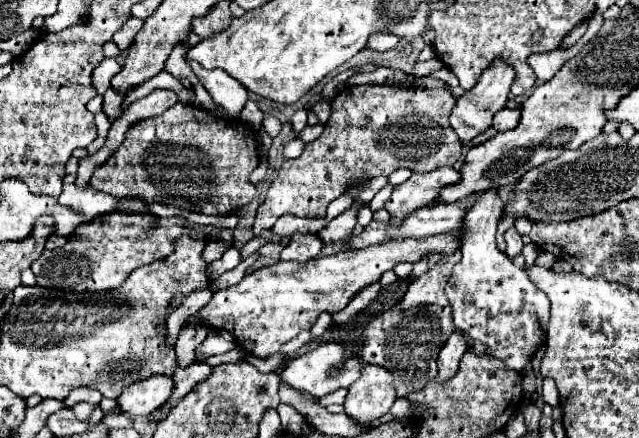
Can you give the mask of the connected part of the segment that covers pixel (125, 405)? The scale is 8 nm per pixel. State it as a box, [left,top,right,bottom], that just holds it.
[117,376,171,416]

